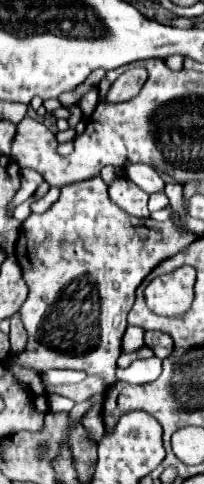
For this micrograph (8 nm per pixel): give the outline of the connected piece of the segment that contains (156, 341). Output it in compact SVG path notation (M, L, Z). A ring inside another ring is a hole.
M146 331L146 345L154 351L156 357L164 359L172 353L172 337L158 331Z

